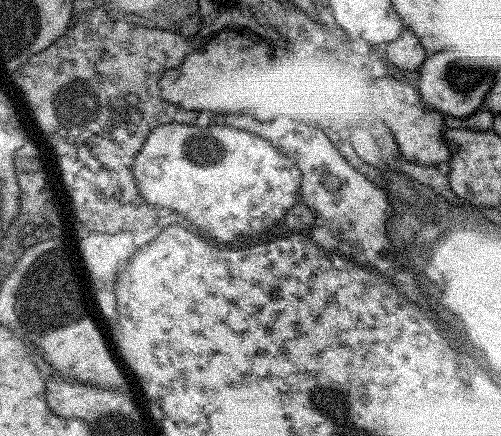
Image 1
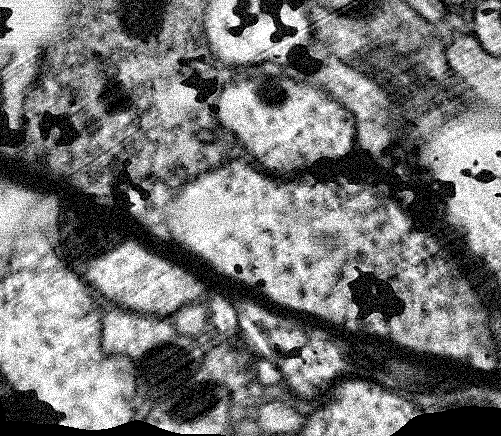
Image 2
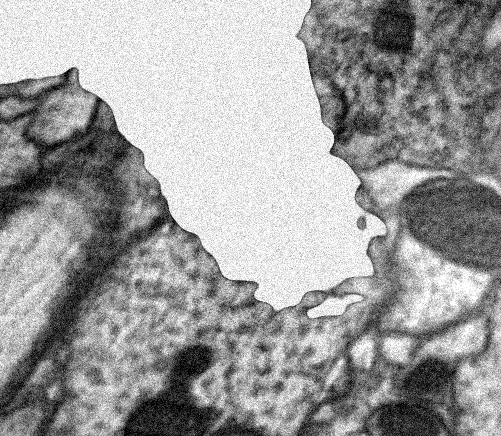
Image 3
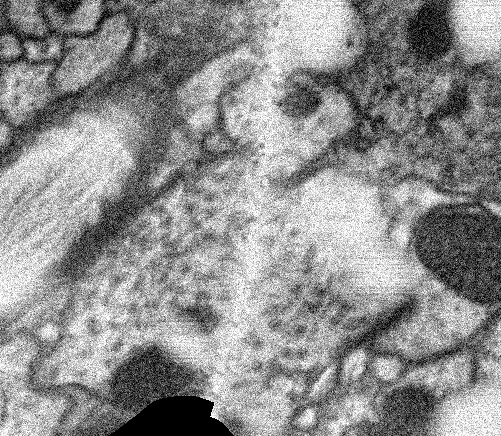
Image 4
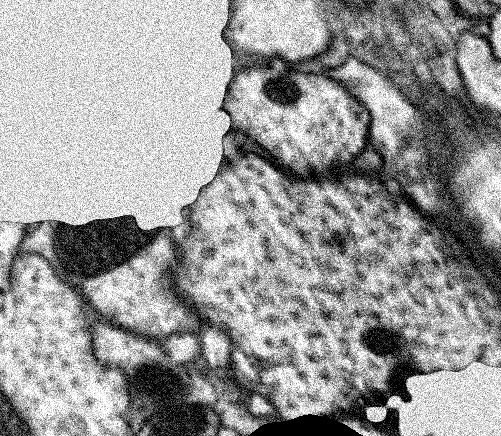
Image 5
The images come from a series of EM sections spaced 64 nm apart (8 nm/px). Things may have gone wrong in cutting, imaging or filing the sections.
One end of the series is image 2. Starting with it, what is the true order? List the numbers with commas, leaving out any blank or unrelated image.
2, 4, 5, 3, 1

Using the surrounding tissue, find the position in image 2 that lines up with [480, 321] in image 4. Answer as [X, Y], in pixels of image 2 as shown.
[95, 278]

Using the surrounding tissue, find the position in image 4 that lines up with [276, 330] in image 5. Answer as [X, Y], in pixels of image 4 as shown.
[293, 342]

